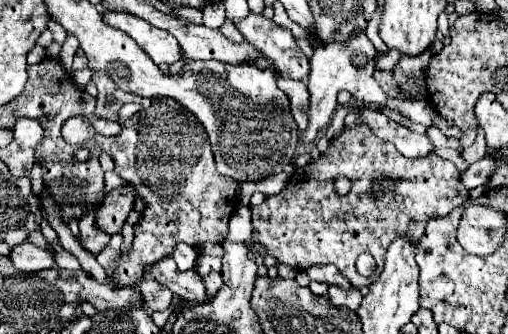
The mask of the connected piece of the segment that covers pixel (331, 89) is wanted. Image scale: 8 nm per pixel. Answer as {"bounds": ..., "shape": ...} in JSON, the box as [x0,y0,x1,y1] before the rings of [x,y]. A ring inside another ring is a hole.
{"bounds":[301,31,387,145],"shape":[[[355,31],[355,35],[351,35],[351,39],[347,39],[347,43],[333,43],[333,45],[319,45],[309,61],[311,65],[311,73],[307,79],[307,91],[309,91],[309,125],[307,131],[301,133],[301,143],[309,145],[315,141],[317,133],[329,125],[335,105],[337,105],[337,91],[347,89],[349,93],[355,95],[357,101],[361,103],[369,103],[369,105],[383,105],[387,101],[387,93],[379,87],[379,83],[375,81],[373,73],[375,73],[375,65],[373,65],[373,57],[375,57],[375,47],[373,43],[367,39],[365,33]]]}

